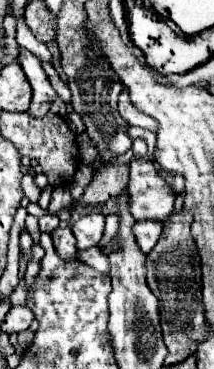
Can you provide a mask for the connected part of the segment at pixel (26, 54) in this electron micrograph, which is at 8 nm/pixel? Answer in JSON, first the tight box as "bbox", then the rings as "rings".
{"bbox":[18,49,56,117],"rings":[[[20,49],[20,55],[18,55],[18,63],[22,65],[30,85],[32,85],[32,103],[30,103],[30,109],[28,113],[32,117],[44,117],[48,111],[50,111],[50,105],[52,101],[56,99],[56,91],[52,89],[42,65],[40,65],[40,59],[34,57],[30,51],[26,49]]]}

